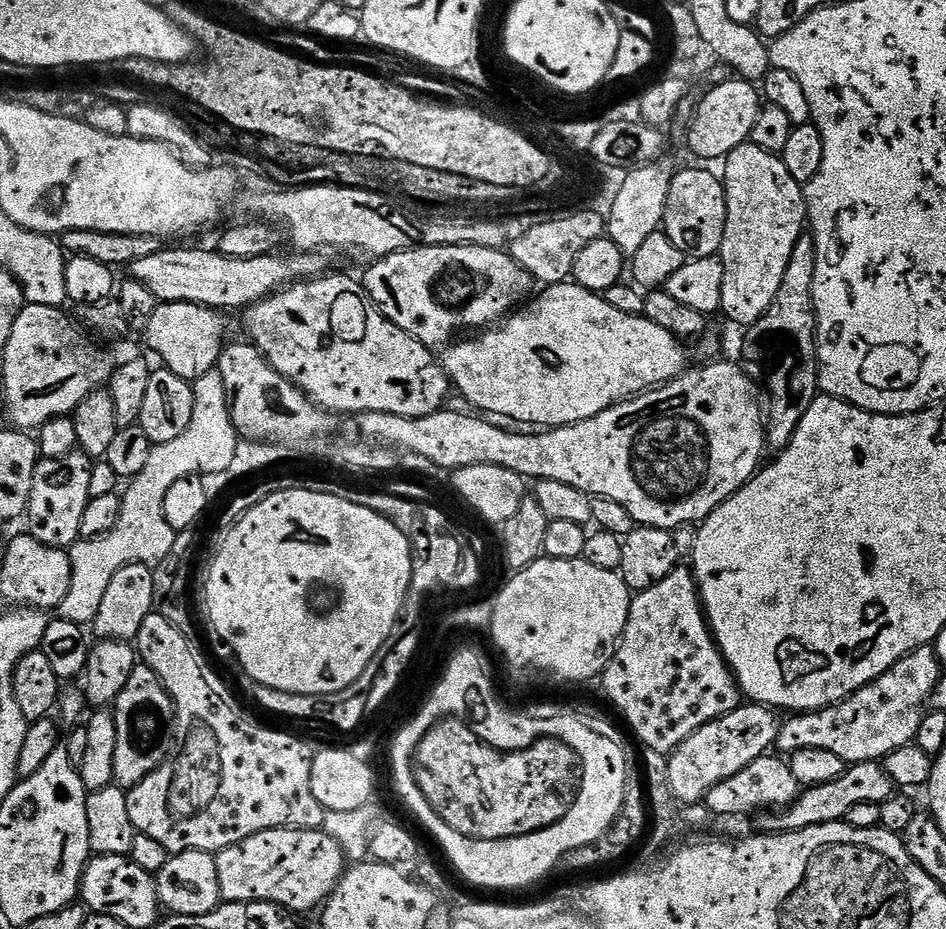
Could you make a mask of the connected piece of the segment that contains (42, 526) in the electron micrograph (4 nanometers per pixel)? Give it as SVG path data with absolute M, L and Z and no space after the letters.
M81 450L72 451L62 458L43 457L36 462L34 486L30 486L30 502L26 513L26 532L46 546L71 549L81 539L84 515L92 500L90 470L93 457Z

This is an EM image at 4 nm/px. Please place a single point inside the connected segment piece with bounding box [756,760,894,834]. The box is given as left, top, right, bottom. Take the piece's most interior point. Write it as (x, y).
(830, 802)

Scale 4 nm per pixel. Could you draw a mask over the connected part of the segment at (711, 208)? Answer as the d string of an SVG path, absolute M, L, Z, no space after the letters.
M696 166L700 168L684 168L679 173L673 175L670 182L670 198L666 198L666 214L662 231L668 235L670 242L682 250L685 257L695 258L698 256L717 255L722 246L722 238L726 234L726 194L724 193L724 181L719 175L707 172L707 167Z

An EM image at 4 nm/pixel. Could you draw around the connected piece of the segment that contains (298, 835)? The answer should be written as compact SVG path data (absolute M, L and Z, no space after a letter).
M318 828L262 830L262 834L246 838L246 842L238 842L226 850L215 853L215 858L221 901L230 904L271 904L281 910L289 908L292 912L308 912L316 907L319 909L340 885L346 871L343 846L330 834Z

